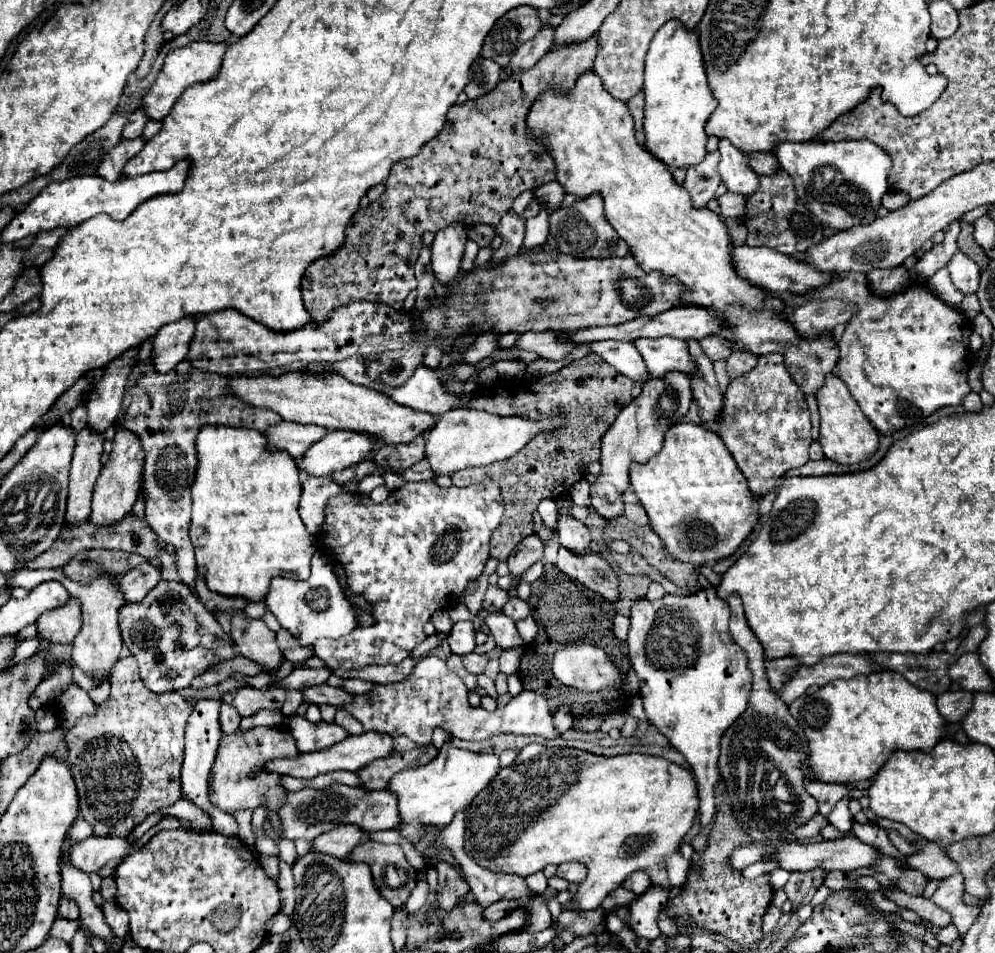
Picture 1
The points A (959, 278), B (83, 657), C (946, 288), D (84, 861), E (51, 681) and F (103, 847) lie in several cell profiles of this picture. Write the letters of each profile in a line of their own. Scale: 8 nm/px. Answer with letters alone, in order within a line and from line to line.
A
B
C
D F
E

